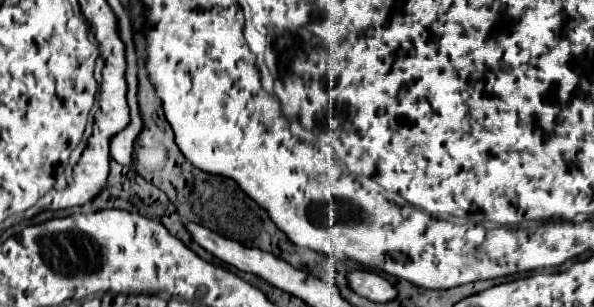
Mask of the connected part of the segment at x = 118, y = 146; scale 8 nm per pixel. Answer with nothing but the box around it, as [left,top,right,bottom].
[110,68,142,166]

